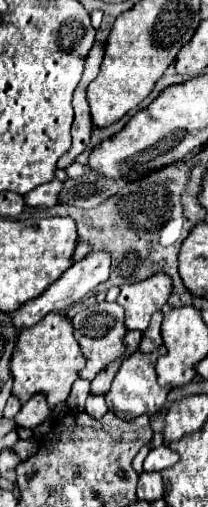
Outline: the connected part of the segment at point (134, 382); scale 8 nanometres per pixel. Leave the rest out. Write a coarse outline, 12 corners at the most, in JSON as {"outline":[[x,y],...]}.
{"outline":[[134,351],[106,393],[124,419],[156,415],[170,385],[158,385],[156,361],[166,353]]}

